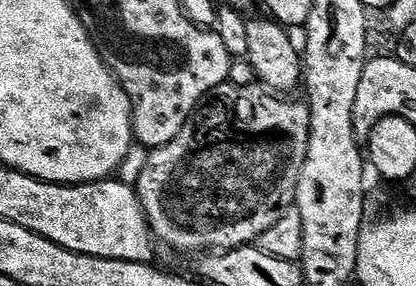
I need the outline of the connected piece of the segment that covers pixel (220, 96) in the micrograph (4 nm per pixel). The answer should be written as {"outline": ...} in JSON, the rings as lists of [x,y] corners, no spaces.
{"outline":[[[224,82],[218,88],[214,88],[206,97],[205,102],[200,103],[197,111],[194,113],[193,120],[195,124],[191,127],[185,127],[181,130],[179,139],[171,144],[166,144],[160,148],[154,149],[147,160],[147,165],[139,172],[139,182],[135,184],[136,192],[139,195],[139,203],[146,213],[150,231],[154,237],[167,244],[177,252],[197,252],[209,246],[214,255],[223,255],[231,252],[233,249],[250,247],[254,245],[259,236],[263,235],[265,230],[270,229],[270,221],[262,220],[259,215],[267,212],[270,208],[273,210],[280,207],[279,199],[283,195],[290,193],[294,189],[295,183],[299,181],[299,171],[303,165],[303,159],[307,157],[307,143],[311,133],[311,118],[299,104],[290,104],[287,100],[278,100],[280,98],[275,94],[268,94],[262,87],[257,88],[238,88],[232,82]]]}

